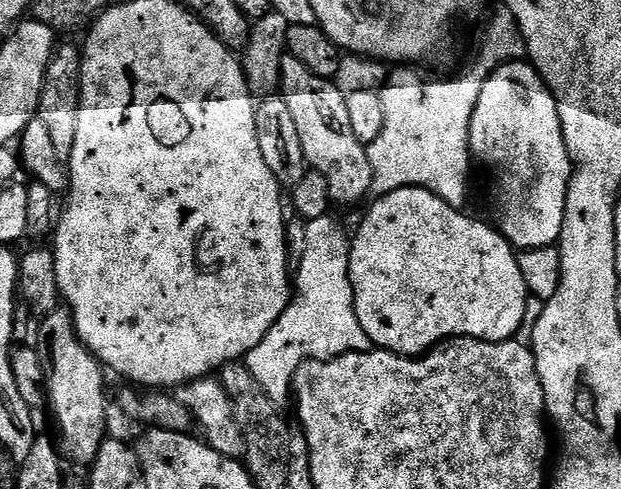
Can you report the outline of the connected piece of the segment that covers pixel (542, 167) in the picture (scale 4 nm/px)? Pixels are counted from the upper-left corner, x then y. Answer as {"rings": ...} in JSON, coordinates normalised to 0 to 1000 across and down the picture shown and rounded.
{"rings":[[[813,129],[789,153],[778,174],[778,190],[771,190],[771,207],[758,239],[755,301],[757,315],[795,356],[797,382],[813,409],[813,415],[800,423],[800,456],[812,485],[836,513],[892,503],[905,476],[923,331],[918,329],[907,284],[897,200],[884,188],[884,176],[871,164],[870,149],[860,141],[857,129]]]}

